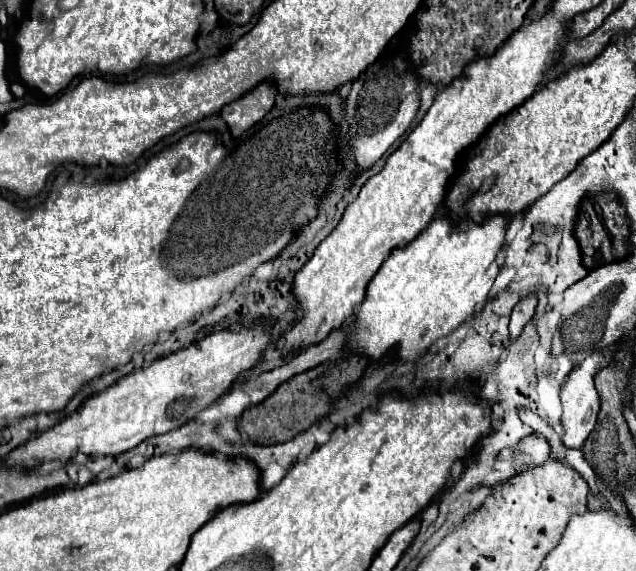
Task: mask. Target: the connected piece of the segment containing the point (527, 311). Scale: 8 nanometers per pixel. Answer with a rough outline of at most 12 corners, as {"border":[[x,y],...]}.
{"border":[[535,293],[523,297],[511,311],[511,337],[519,337],[523,325],[537,307]]}

